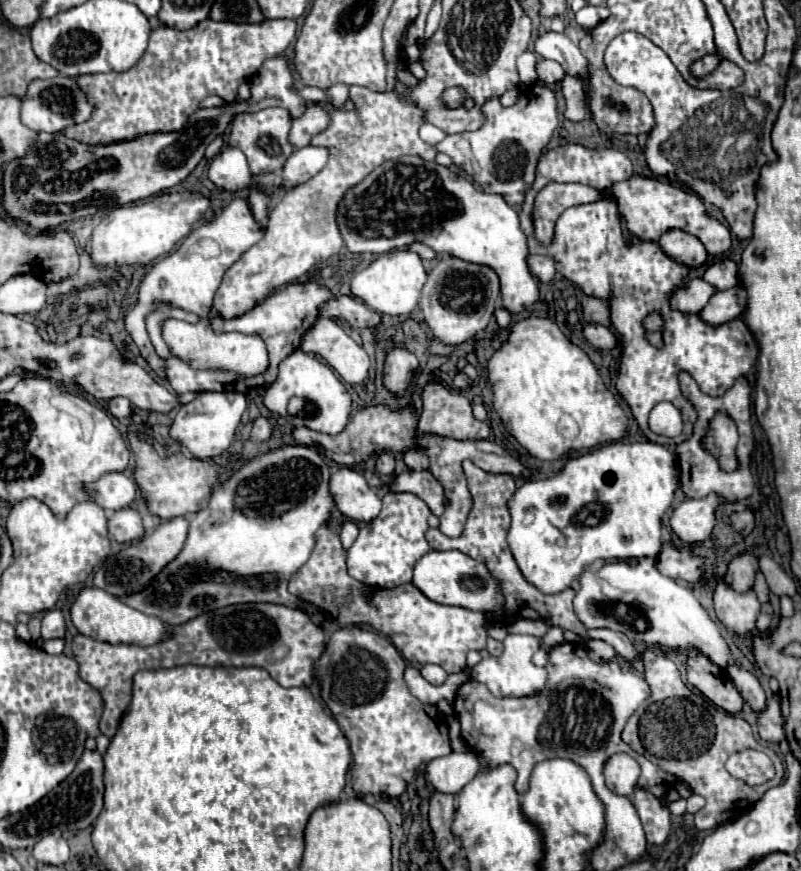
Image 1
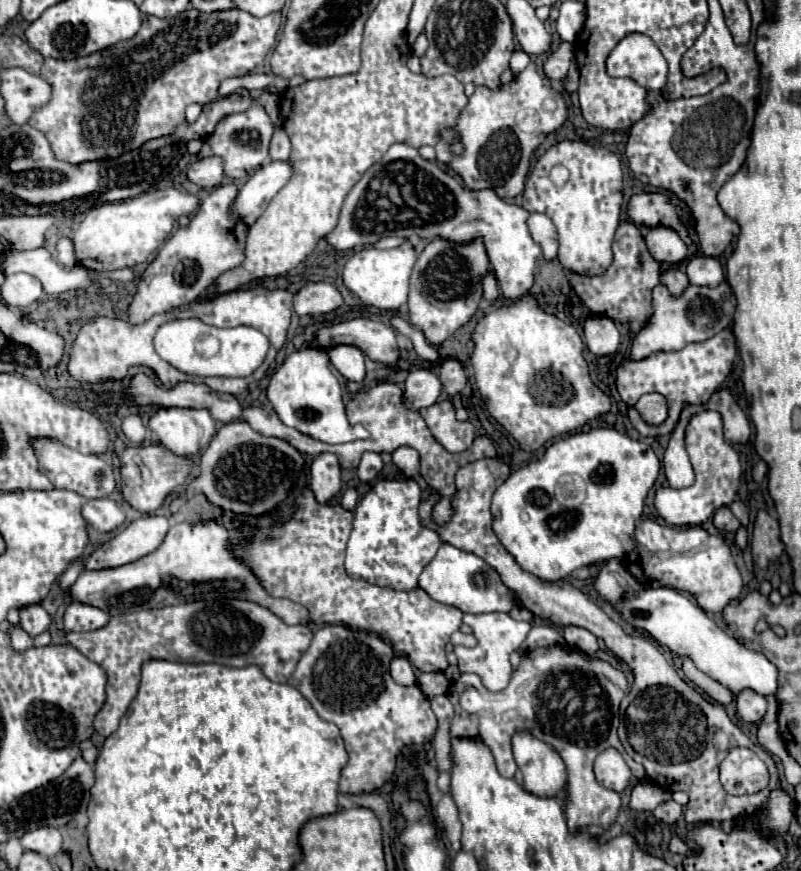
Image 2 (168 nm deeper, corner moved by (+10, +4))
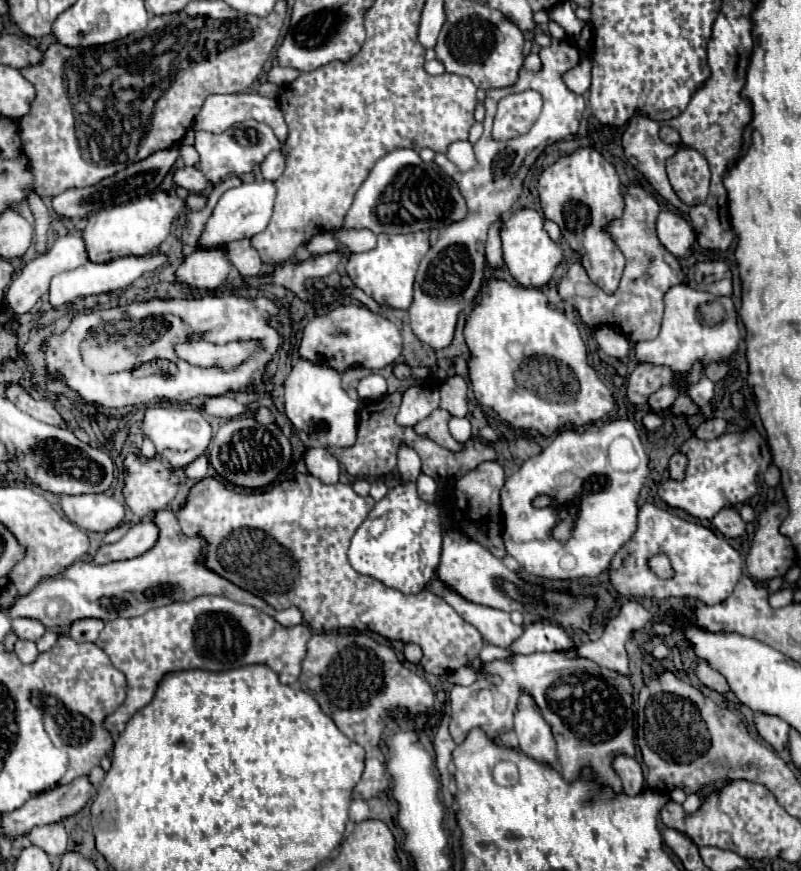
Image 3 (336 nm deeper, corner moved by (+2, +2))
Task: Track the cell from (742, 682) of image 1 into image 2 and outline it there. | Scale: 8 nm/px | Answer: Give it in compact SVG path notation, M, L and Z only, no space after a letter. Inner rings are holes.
M745 688L737 694L735 698L737 702L737 714L745 720L745 722L753 722L757 724L763 714L765 714L765 708L767 708L767 702L763 696L759 696L757 692L753 692L751 688Z

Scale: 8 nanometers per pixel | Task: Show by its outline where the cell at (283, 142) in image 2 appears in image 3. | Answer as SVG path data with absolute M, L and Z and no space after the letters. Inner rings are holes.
M281 150L271 152L263 162L261 162L261 178L263 180L277 180L285 170L285 156Z

